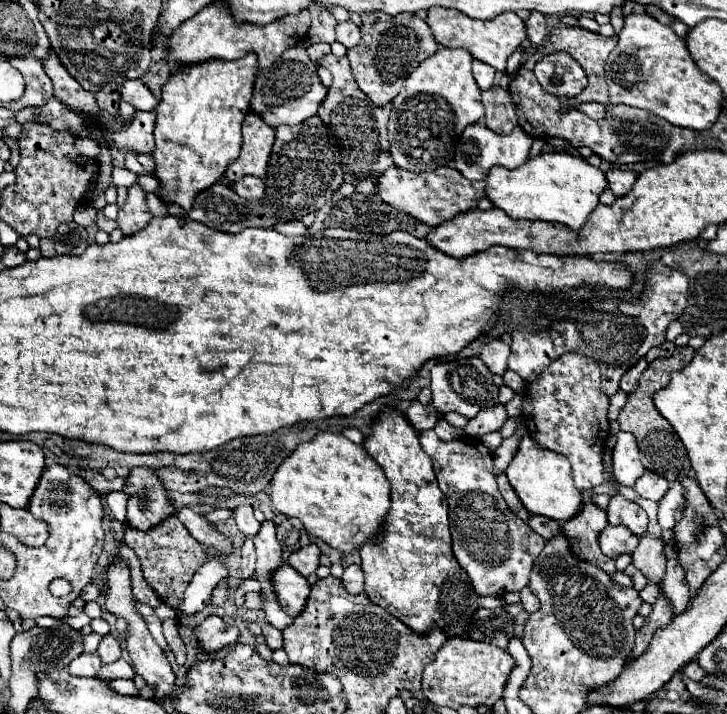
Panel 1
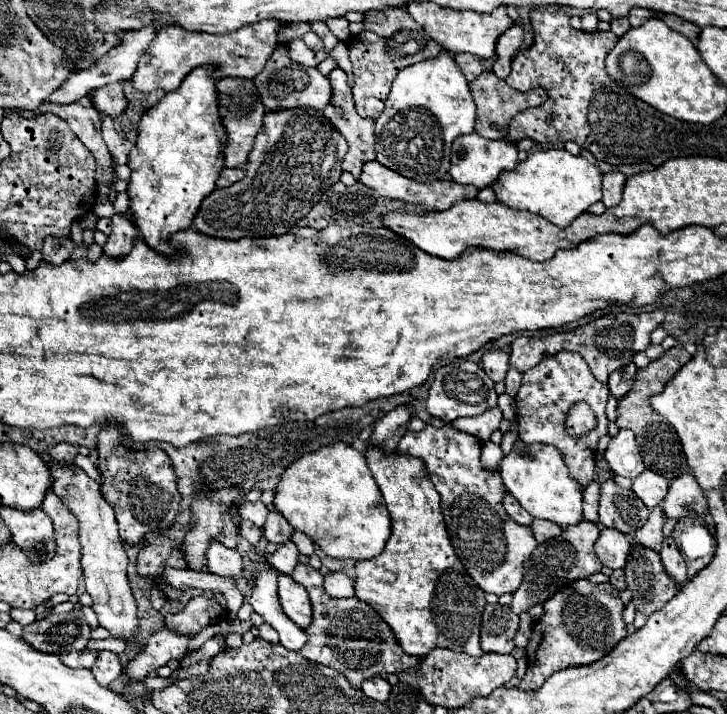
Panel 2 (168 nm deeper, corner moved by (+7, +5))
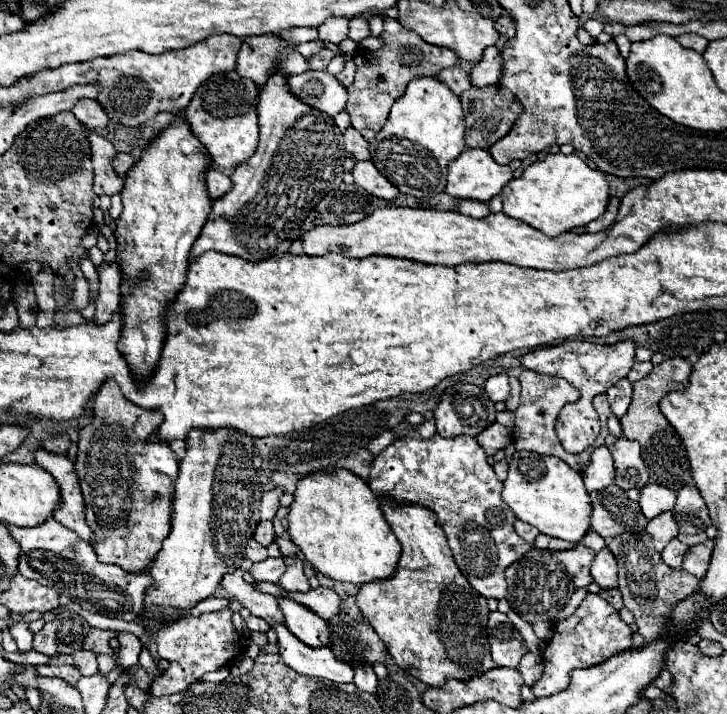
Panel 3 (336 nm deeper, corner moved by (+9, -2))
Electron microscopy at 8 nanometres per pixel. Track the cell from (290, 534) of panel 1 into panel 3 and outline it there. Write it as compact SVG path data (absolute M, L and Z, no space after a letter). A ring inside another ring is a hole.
M260 522L254 536L262 546L270 546L274 542L274 526L272 526L272 522Z

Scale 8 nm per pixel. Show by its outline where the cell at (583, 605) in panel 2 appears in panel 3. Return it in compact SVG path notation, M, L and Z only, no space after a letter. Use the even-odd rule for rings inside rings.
M588 594L570 618L554 622L554 634L548 642L544 642L544 650L542 650L544 670L538 682L532 684L532 692L536 696L552 696L564 690L568 686L570 672L574 668L596 666L608 660L610 656L632 648L630 634L632 634L630 626L620 620L618 610L614 606L610 606L598 594Z

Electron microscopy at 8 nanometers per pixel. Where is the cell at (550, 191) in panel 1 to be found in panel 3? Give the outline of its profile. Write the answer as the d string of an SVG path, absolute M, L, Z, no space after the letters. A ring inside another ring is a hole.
M562 152L548 154L544 160L530 164L522 178L514 178L502 188L500 196L504 214L522 220L552 238L596 220L606 210L610 200L608 182L602 172L592 170L576 154L564 156Z

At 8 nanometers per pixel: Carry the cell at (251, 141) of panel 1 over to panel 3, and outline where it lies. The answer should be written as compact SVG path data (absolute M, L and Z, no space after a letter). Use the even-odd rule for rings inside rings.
M236 72L218 74L206 80L200 90L194 94L192 102L186 108L186 120L192 126L192 132L204 142L212 160L222 168L236 168L246 162L258 144L258 86L238 76Z

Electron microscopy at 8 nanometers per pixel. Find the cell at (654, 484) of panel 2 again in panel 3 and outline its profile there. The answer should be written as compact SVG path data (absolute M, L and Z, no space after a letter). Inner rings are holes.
M646 484L642 490L640 490L640 508L642 508L642 514L650 520L662 512L668 512L674 508L674 502L676 502L676 492L674 490L668 490L666 486L660 486L660 484Z

